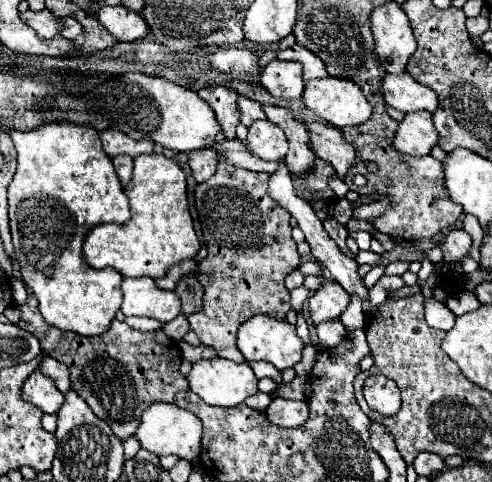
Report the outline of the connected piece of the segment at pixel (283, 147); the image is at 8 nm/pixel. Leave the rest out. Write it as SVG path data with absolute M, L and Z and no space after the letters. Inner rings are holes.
M255 120L249 126L247 150L261 160L283 160L287 154L287 138L279 126L269 120Z

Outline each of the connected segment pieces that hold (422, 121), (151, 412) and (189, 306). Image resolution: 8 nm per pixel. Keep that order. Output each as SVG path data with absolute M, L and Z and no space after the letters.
M413 112L405 114L405 118L399 122L393 148L409 156L427 156L437 140L433 116L429 112Z
M151 404L141 416L141 424L135 432L135 438L139 440L141 448L149 450L155 456L167 456L175 454L179 458L185 458L189 462L197 462L201 452L201 426L199 418L193 416L193 412L187 412L185 408L179 408L175 404Z
M187 274L183 276L179 282L177 282L177 288L175 288L177 296L181 298L181 310L185 316L193 314L193 312L199 312L199 308L203 306L201 298L203 298L203 288L199 284L199 280L193 276L193 274Z

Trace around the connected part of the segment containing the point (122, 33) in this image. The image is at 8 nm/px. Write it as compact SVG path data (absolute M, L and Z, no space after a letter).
M123 6L101 8L97 18L117 42L135 42L147 36L147 24L143 16L137 12L127 12Z

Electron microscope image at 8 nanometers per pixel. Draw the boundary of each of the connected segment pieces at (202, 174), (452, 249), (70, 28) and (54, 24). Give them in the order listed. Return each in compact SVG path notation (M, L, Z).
M207 148L189 152L189 168L191 168L197 184L209 180L215 174L215 168L217 168L215 152L207 152Z
M451 230L443 240L441 240L441 250L443 250L443 260L445 262L459 262L469 254L471 248L471 236L465 230Z
M63 18L61 22L63 22L63 28L61 28L59 34L61 34L63 38L73 40L73 38L77 38L79 34L83 34L83 28L81 28L81 24L79 24L75 18Z
M27 10L27 12L21 14L21 20L23 20L29 28L33 28L33 30L37 32L37 36L43 38L43 40L53 38L53 36L59 32L59 28L61 28L59 18L53 16L49 10L41 10L41 12L31 12L31 10Z

